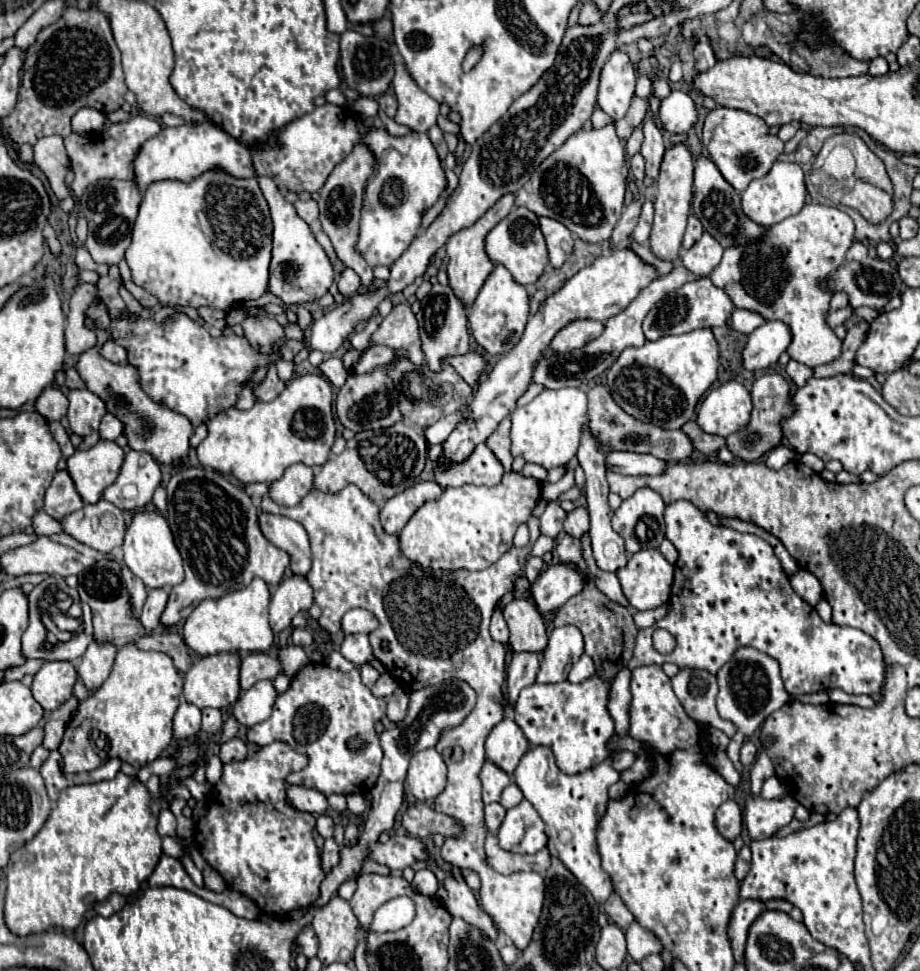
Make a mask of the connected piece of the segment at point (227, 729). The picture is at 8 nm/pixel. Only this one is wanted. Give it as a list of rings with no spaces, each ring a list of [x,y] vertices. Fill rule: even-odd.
[[[230,715],[226,721],[224,721],[224,727],[222,727],[222,741],[228,741],[232,737],[236,737],[238,733],[238,721]]]

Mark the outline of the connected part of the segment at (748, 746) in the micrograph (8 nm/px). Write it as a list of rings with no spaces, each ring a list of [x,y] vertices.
[[[744,741],[742,749],[740,749],[740,763],[742,765],[752,765],[754,759],[756,759],[756,747],[754,747],[754,743]]]

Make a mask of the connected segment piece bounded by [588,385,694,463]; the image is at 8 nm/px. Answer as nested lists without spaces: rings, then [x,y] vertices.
[[[594,385],[588,391],[588,429],[598,439],[598,447],[604,455],[608,455],[610,451],[634,451],[634,453],[650,453],[664,461],[676,463],[690,457],[694,449],[682,429],[666,431],[662,427],[654,427],[652,423],[638,423],[638,419],[626,415],[626,411],[622,411],[622,407],[614,403],[610,391],[606,391],[606,385]]]

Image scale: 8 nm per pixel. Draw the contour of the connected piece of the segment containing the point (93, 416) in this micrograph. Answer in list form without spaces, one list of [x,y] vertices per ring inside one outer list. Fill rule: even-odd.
[[[74,389],[68,393],[68,425],[76,435],[90,435],[98,429],[102,415],[106,415],[106,407],[98,395],[88,389]]]

